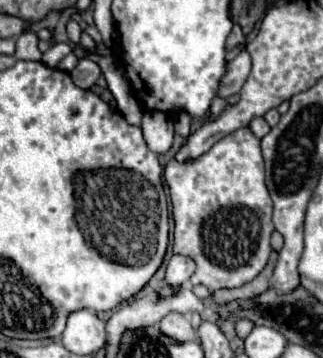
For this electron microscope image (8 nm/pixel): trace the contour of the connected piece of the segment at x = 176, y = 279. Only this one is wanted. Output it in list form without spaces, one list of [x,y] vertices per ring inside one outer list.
[[[172,255],[168,267],[166,267],[166,277],[164,277],[164,283],[168,285],[182,285],[182,283],[188,283],[188,279],[192,277],[196,269],[196,263],[192,263],[192,259],[184,257],[184,255]]]

